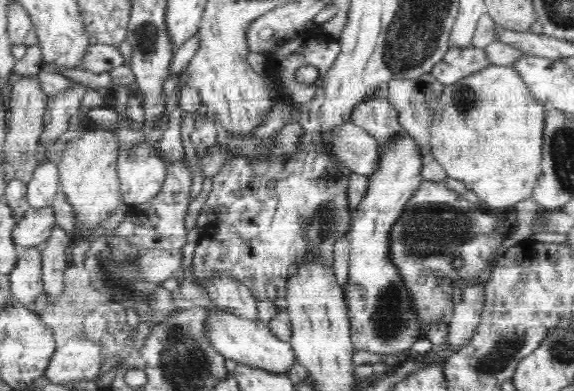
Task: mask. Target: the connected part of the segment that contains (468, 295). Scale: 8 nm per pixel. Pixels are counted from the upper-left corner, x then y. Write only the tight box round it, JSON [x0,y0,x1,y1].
[448,283,485,348]

